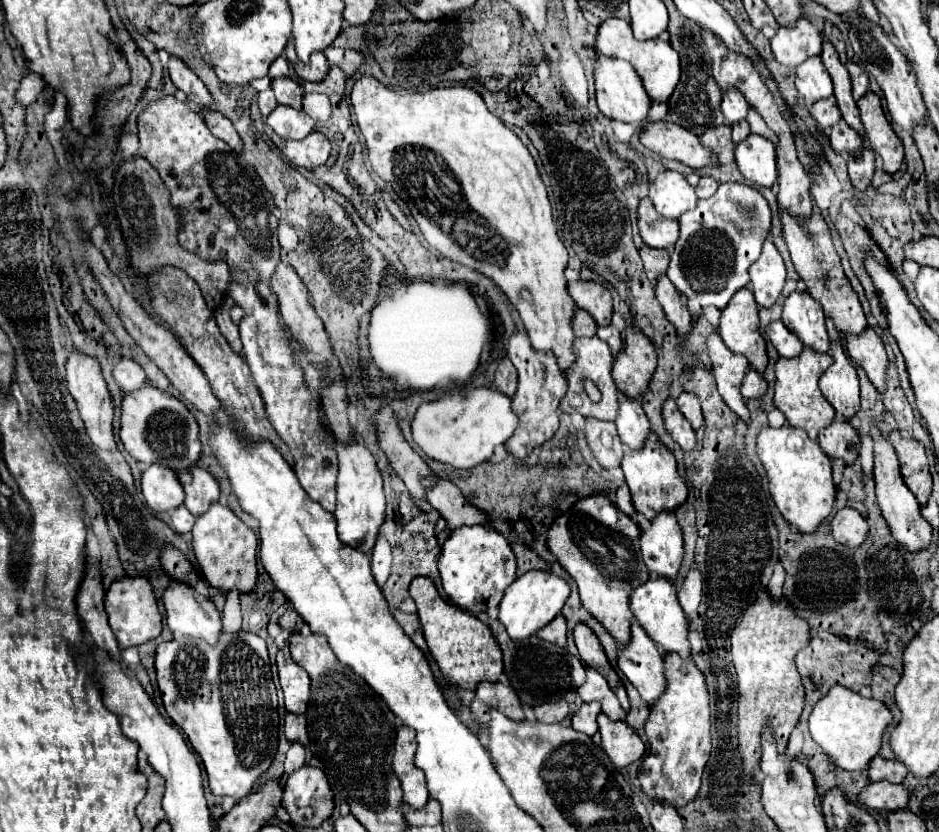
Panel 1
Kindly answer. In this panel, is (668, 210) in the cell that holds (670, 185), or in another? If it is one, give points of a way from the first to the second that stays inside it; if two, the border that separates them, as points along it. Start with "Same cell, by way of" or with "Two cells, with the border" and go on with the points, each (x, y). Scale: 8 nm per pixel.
Same cell, by way of (672, 198)

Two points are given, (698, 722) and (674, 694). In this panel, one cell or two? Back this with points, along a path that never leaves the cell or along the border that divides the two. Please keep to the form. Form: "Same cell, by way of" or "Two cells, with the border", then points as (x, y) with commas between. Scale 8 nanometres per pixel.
Same cell, by way of (683, 710)

